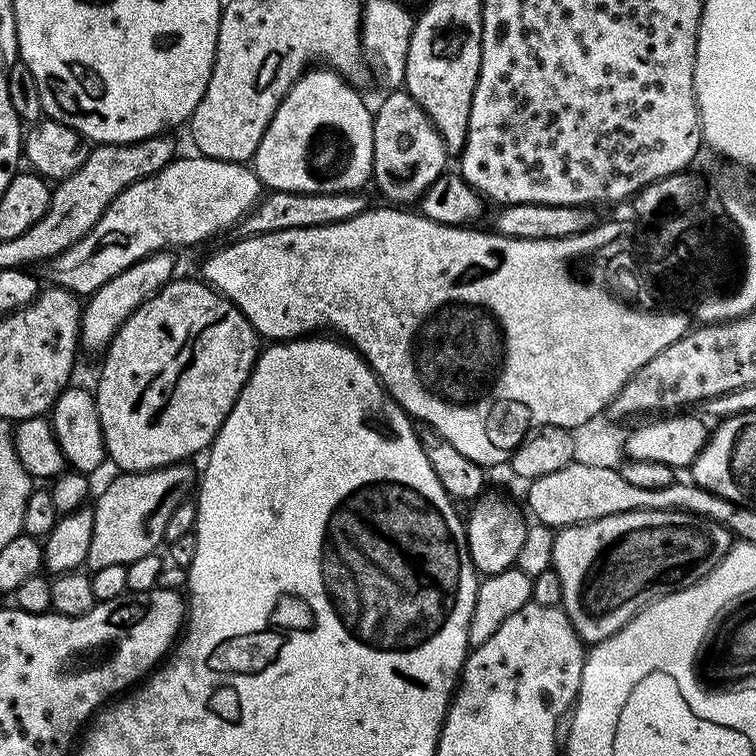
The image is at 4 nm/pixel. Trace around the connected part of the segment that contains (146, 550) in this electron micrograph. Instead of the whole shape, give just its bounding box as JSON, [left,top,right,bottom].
[87,462,194,570]

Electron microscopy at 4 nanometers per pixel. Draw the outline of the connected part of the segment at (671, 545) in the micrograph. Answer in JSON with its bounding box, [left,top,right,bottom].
[552,509,733,645]

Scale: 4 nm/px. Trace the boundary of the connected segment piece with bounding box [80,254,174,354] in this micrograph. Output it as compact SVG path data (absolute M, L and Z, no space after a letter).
M157 254L134 262L134 266L122 270L122 274L110 278L110 282L87 297L80 314L80 348L83 351L103 353L116 337L116 331L130 318L130 314L134 314L138 306L145 304L154 293L161 292L168 285L174 276L174 266L166 257Z

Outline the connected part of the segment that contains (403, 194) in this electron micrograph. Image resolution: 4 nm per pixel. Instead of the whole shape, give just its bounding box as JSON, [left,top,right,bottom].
[372,90,450,206]

